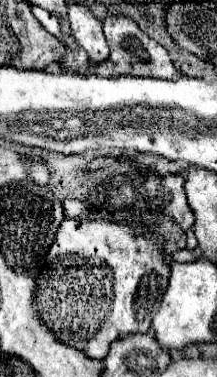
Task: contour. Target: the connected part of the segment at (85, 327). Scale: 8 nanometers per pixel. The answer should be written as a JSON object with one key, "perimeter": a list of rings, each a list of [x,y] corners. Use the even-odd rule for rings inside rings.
{"perimeter":[[[64,218],[46,254],[44,268],[38,276],[40,294],[36,294],[36,310],[42,322],[46,322],[46,326],[50,326],[54,334],[58,334],[60,342],[82,350],[94,360],[104,360],[114,340],[126,338],[128,334],[146,334],[168,286],[170,268],[166,266],[162,256],[162,240],[154,234],[134,236],[134,228],[140,226],[116,220],[82,222]]]}

